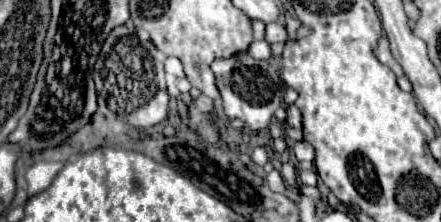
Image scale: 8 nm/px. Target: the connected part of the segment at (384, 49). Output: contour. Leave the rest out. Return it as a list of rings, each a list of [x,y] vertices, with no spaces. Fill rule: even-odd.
[[[384,36],[378,40],[376,58],[378,58],[382,64],[386,64],[388,68],[392,68],[392,70],[400,70],[400,68],[398,68],[398,64],[396,64],[396,60],[392,58],[392,52],[390,52],[390,44],[388,44],[388,40],[386,40]]]

